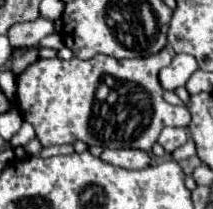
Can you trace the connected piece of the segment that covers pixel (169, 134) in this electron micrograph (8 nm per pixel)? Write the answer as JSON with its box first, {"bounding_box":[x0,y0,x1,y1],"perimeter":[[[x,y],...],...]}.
{"bounding_box":[158,127,188,153],"perimeter":[[[164,127],[158,137],[158,143],[166,149],[166,153],[172,153],[186,141],[188,141],[188,133],[186,133],[186,129],[180,129],[180,127]]]}

